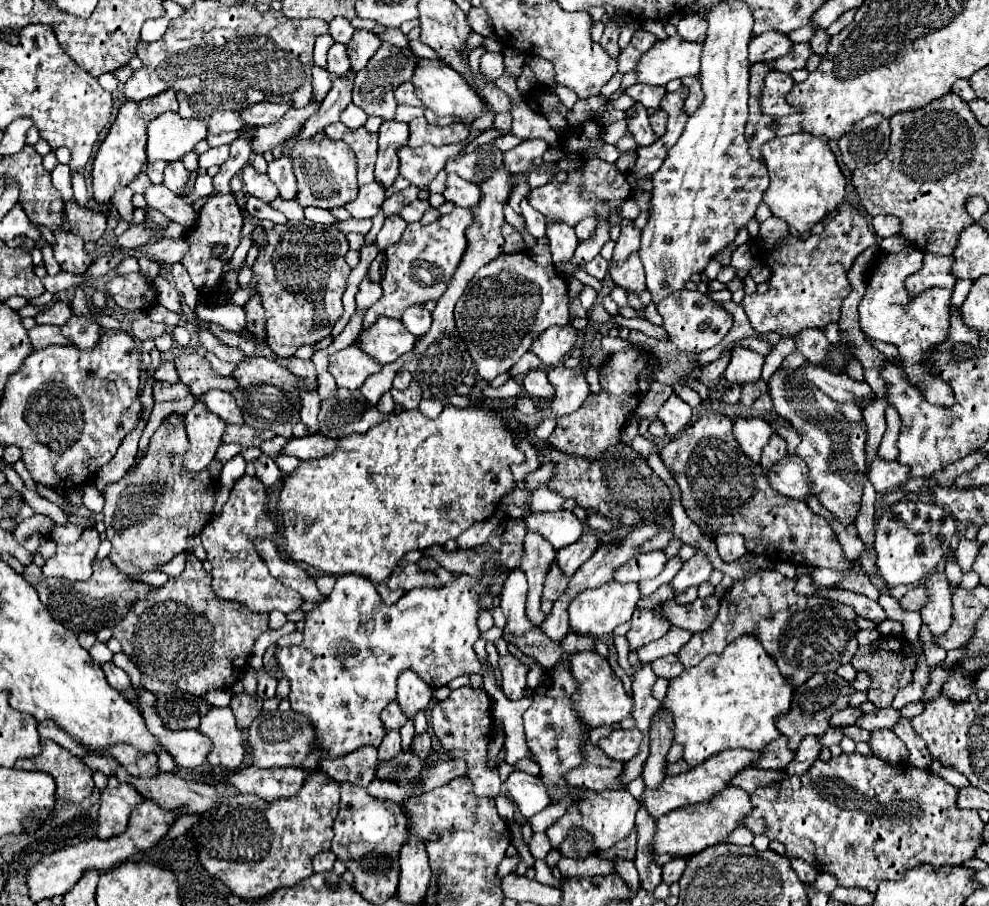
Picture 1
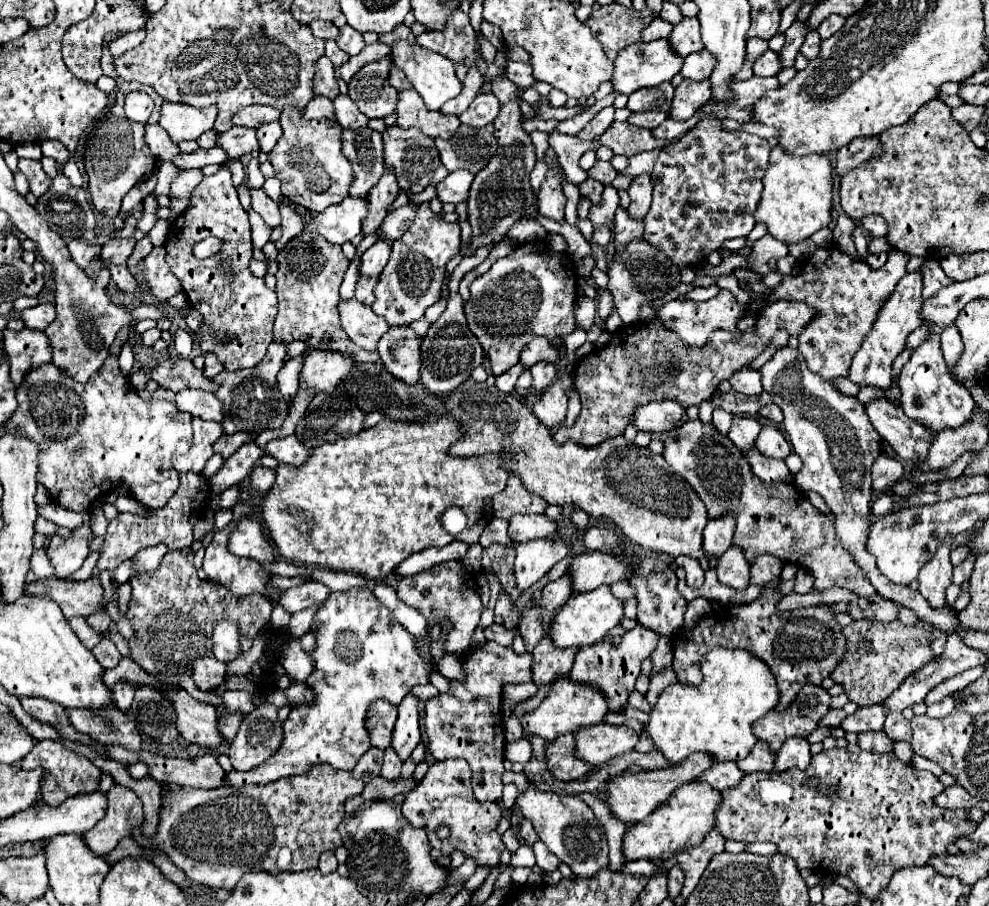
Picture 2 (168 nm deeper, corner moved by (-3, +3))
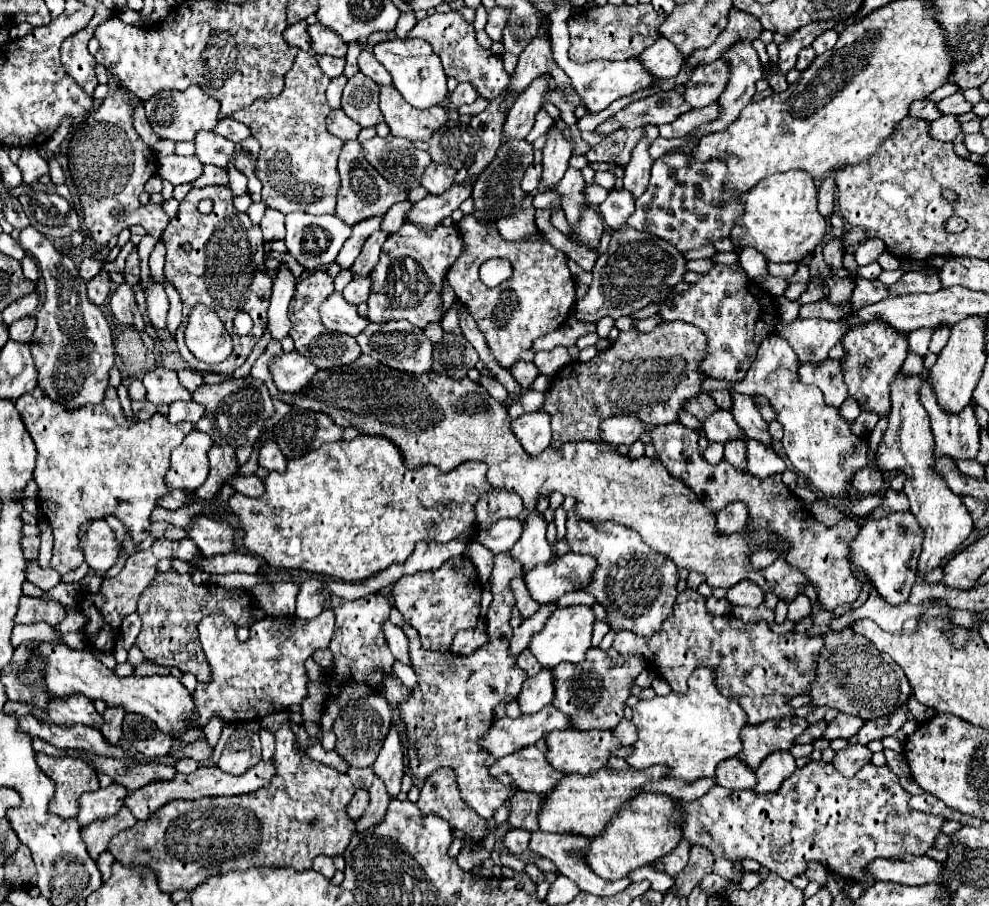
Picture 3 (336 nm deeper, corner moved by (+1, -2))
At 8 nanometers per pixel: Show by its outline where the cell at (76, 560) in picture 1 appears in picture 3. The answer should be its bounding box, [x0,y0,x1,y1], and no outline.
[15,386,191,576]

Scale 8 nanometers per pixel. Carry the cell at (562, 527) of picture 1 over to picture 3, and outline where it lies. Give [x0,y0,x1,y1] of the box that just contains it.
[473,518,523,554]

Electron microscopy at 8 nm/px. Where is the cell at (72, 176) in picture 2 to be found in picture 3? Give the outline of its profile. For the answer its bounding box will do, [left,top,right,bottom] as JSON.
[49,158,65,184]

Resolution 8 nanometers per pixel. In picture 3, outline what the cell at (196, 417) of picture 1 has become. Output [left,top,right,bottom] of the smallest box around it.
[167,428,213,490]

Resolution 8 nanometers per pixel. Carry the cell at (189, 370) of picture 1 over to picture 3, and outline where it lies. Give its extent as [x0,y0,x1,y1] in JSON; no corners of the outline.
[143,368,193,406]

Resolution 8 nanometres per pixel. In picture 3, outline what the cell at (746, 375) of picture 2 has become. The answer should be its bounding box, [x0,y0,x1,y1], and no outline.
[731,392,771,444]

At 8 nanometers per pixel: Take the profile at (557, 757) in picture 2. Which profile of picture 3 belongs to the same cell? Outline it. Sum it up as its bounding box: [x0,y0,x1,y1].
[489,740,565,794]

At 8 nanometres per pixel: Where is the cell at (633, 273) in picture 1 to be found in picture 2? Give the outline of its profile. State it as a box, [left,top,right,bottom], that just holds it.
[613,207,643,253]

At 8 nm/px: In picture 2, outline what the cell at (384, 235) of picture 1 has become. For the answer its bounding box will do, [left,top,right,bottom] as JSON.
[359,241,391,277]

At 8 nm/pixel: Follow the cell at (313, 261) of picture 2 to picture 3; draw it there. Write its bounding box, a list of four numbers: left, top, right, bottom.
[289,270,363,368]

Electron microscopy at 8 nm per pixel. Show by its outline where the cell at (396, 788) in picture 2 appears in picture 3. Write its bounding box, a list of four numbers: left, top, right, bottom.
[347,790,369,820]

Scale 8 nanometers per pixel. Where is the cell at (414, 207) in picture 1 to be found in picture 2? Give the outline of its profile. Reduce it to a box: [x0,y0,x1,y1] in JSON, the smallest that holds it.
[379,205,417,241]

